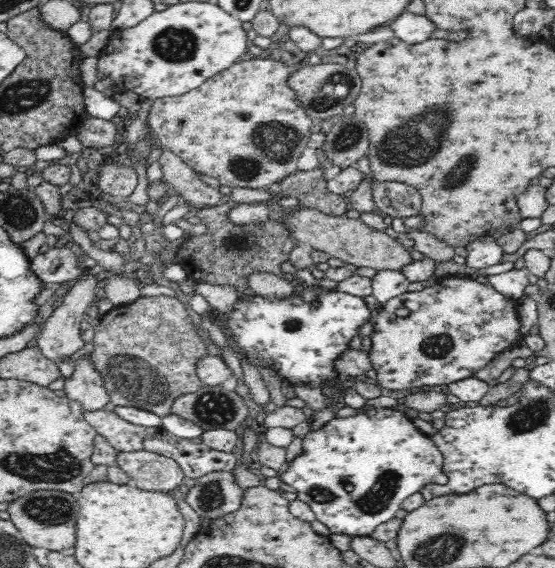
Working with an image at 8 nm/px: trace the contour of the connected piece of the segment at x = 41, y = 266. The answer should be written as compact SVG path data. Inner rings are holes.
M52 247L44 254L38 254L31 259L30 268L45 284L52 286L69 280L76 280L83 275L84 270L79 266L78 254L69 247Z

